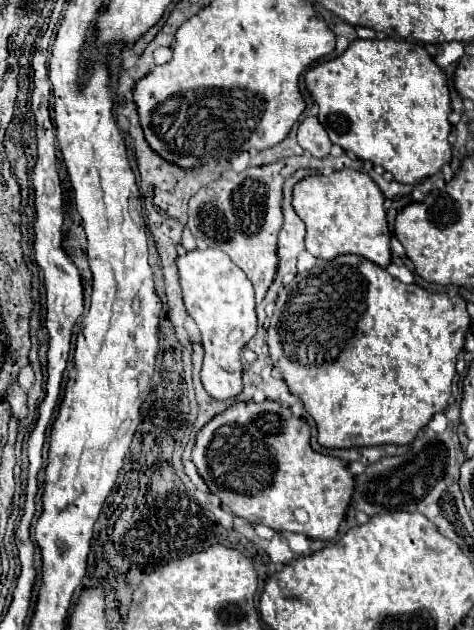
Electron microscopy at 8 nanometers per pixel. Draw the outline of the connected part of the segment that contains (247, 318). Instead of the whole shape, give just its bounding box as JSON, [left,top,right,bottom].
[175,250,257,400]

